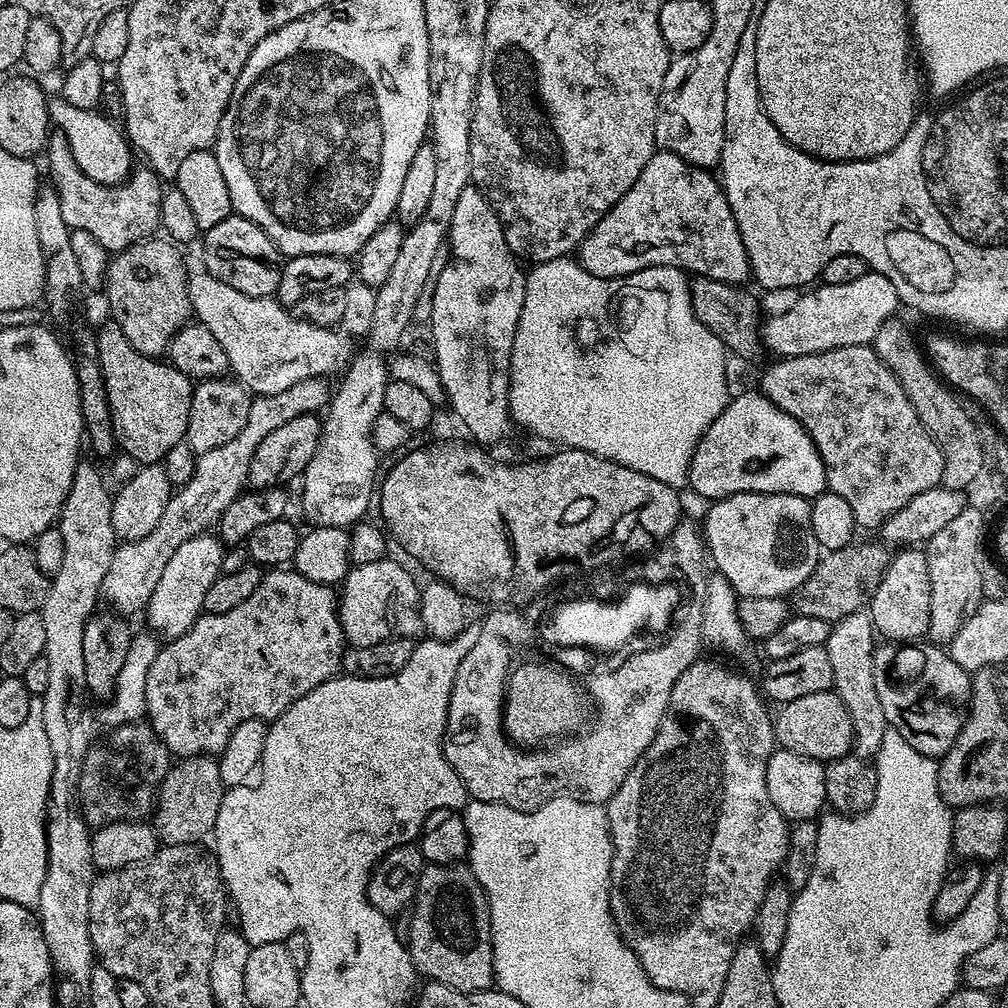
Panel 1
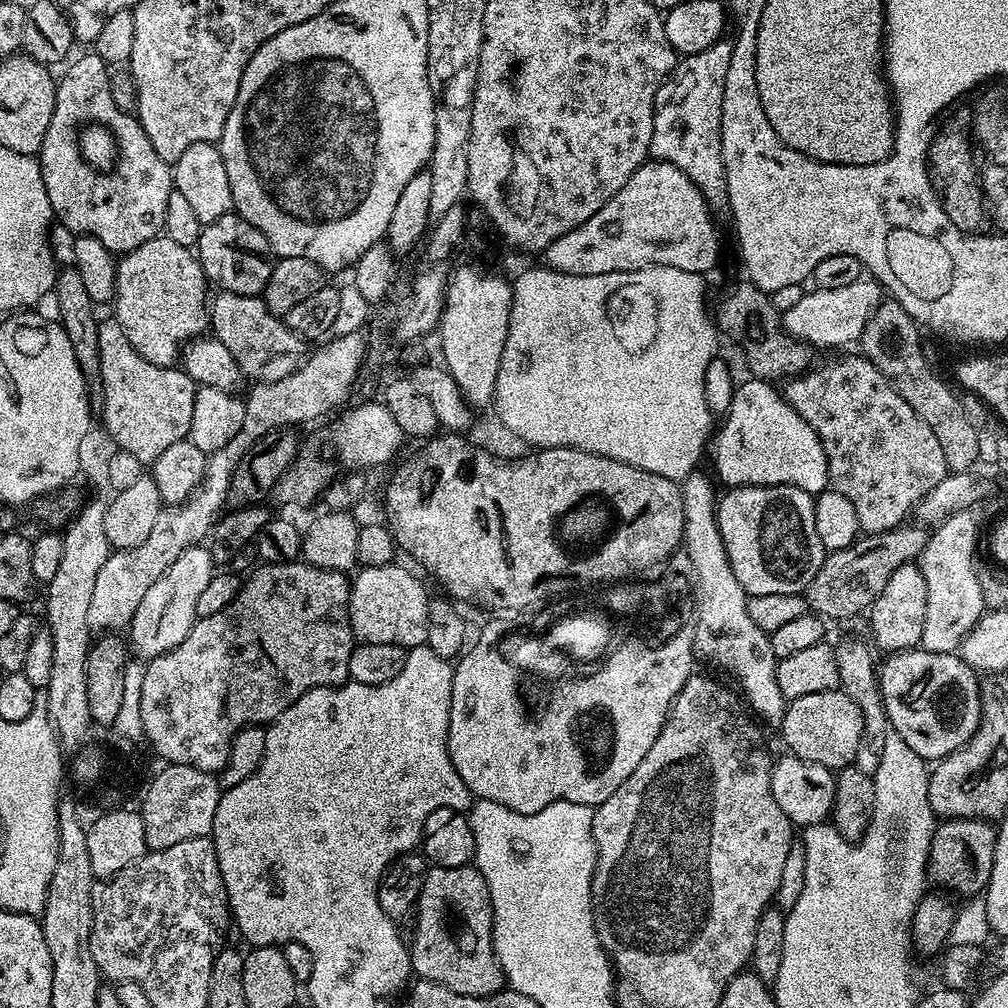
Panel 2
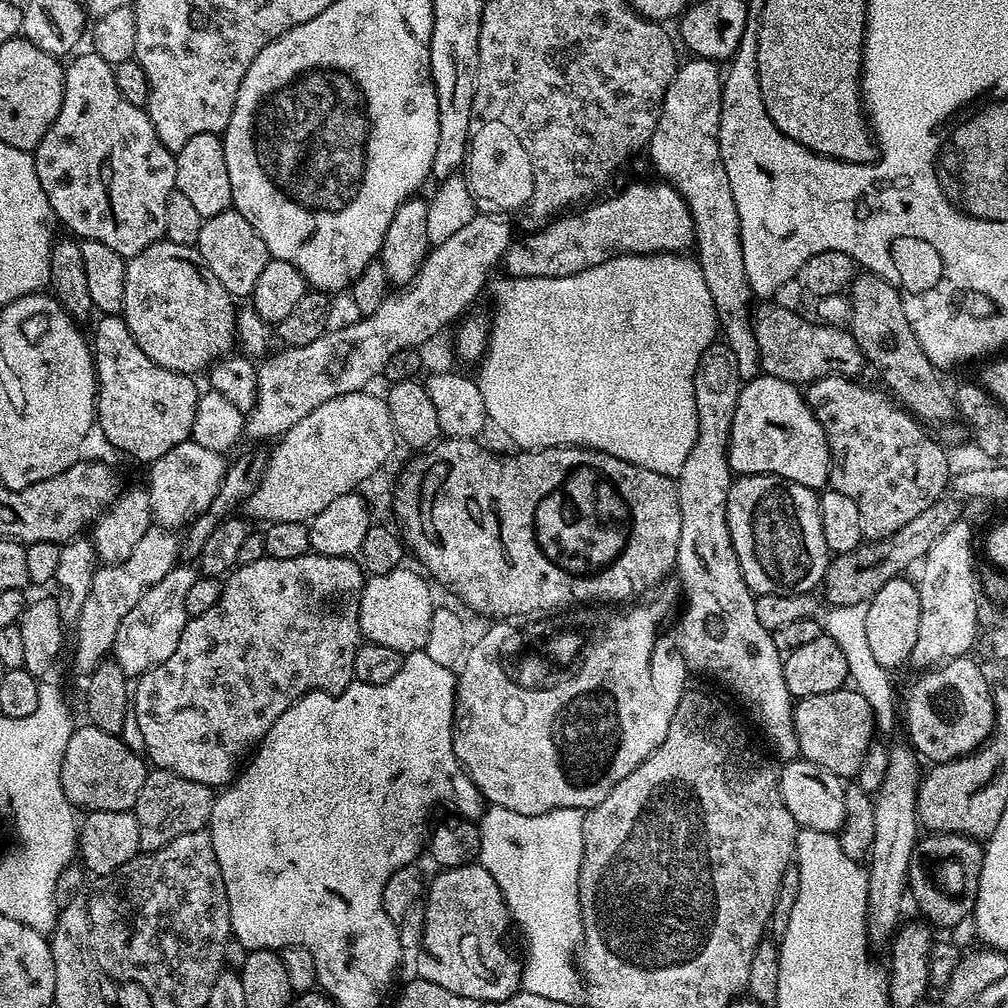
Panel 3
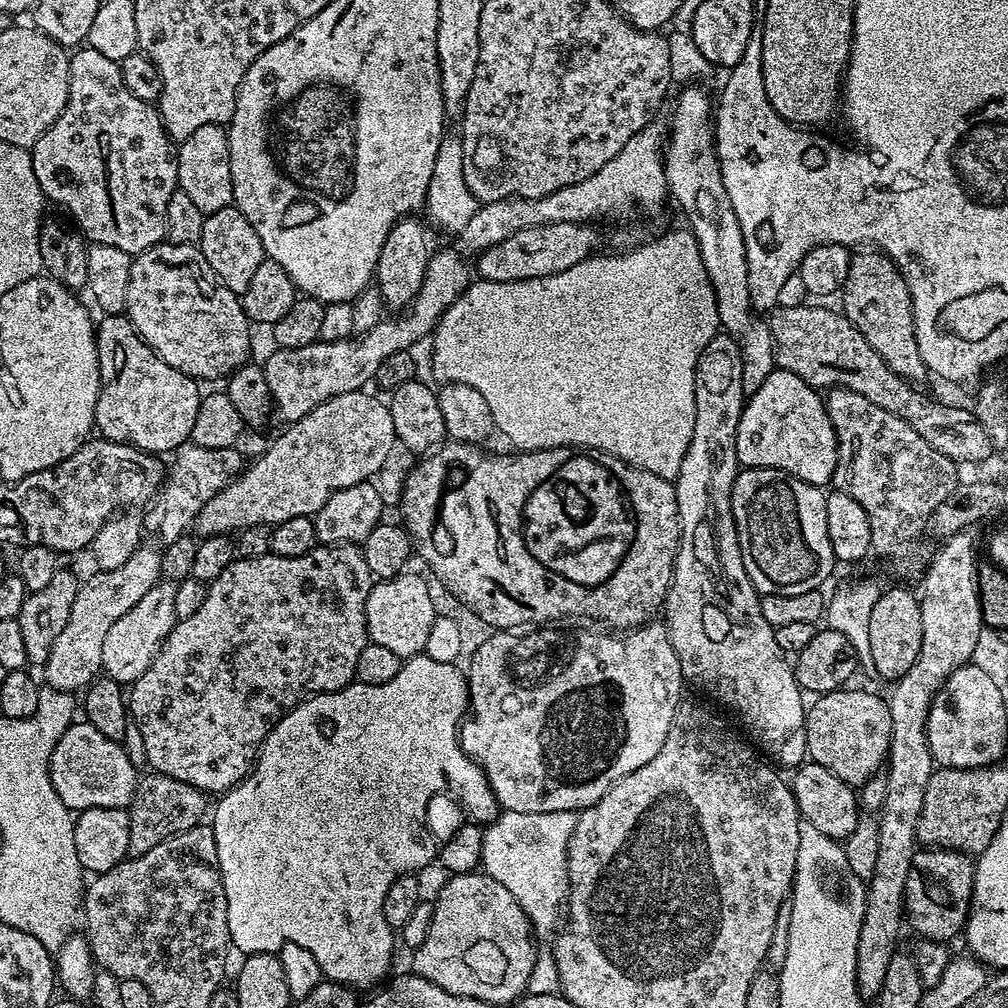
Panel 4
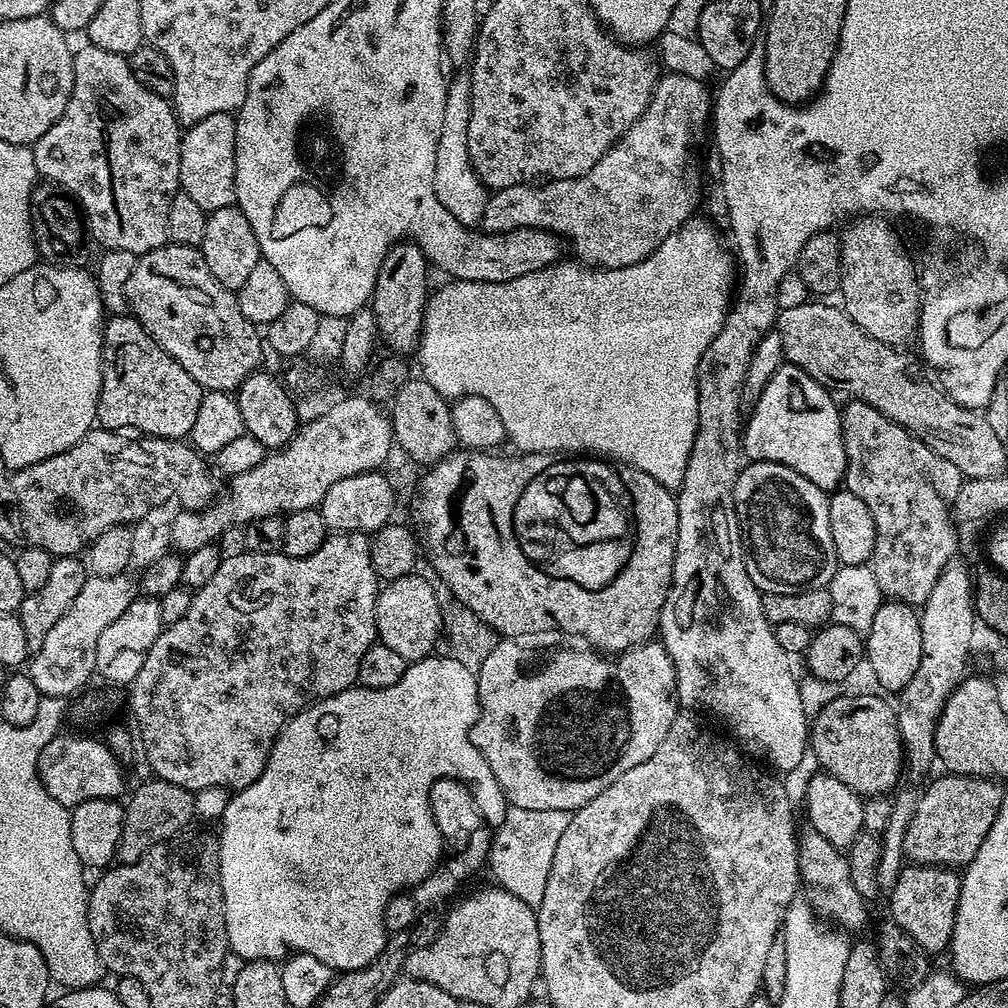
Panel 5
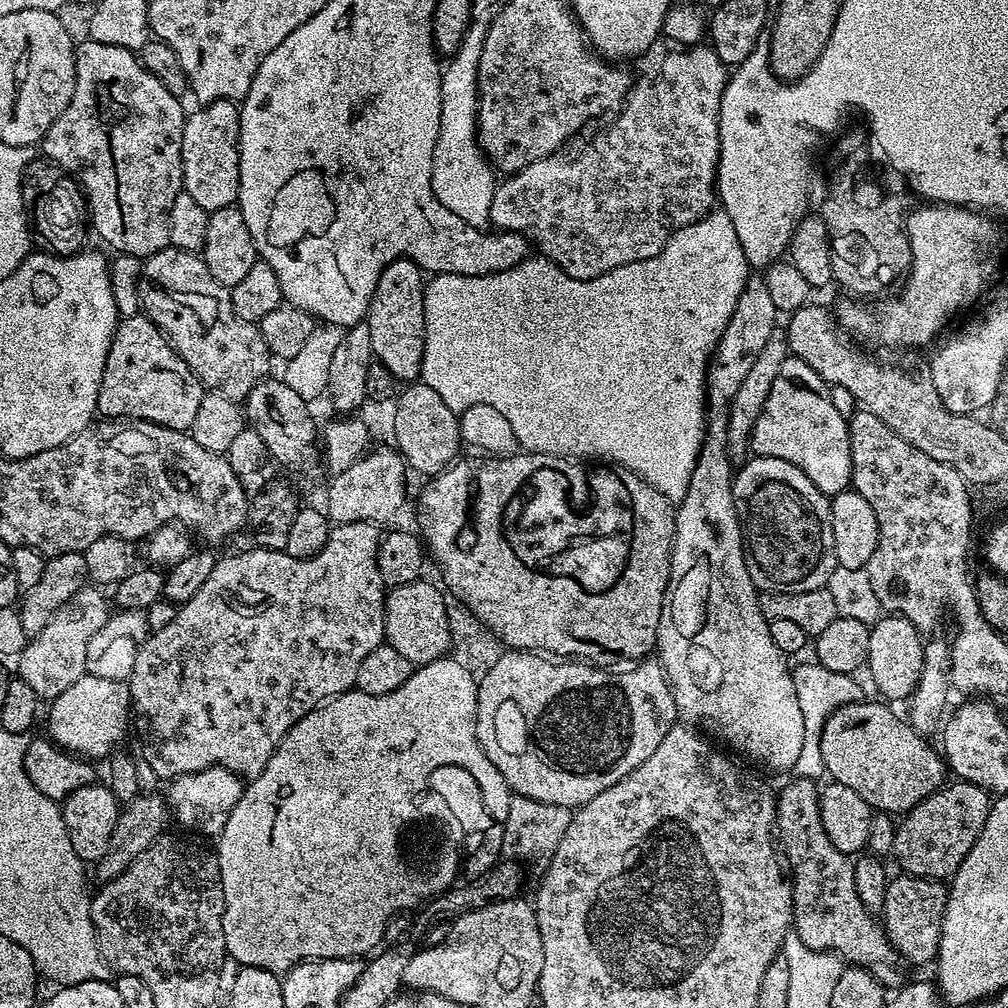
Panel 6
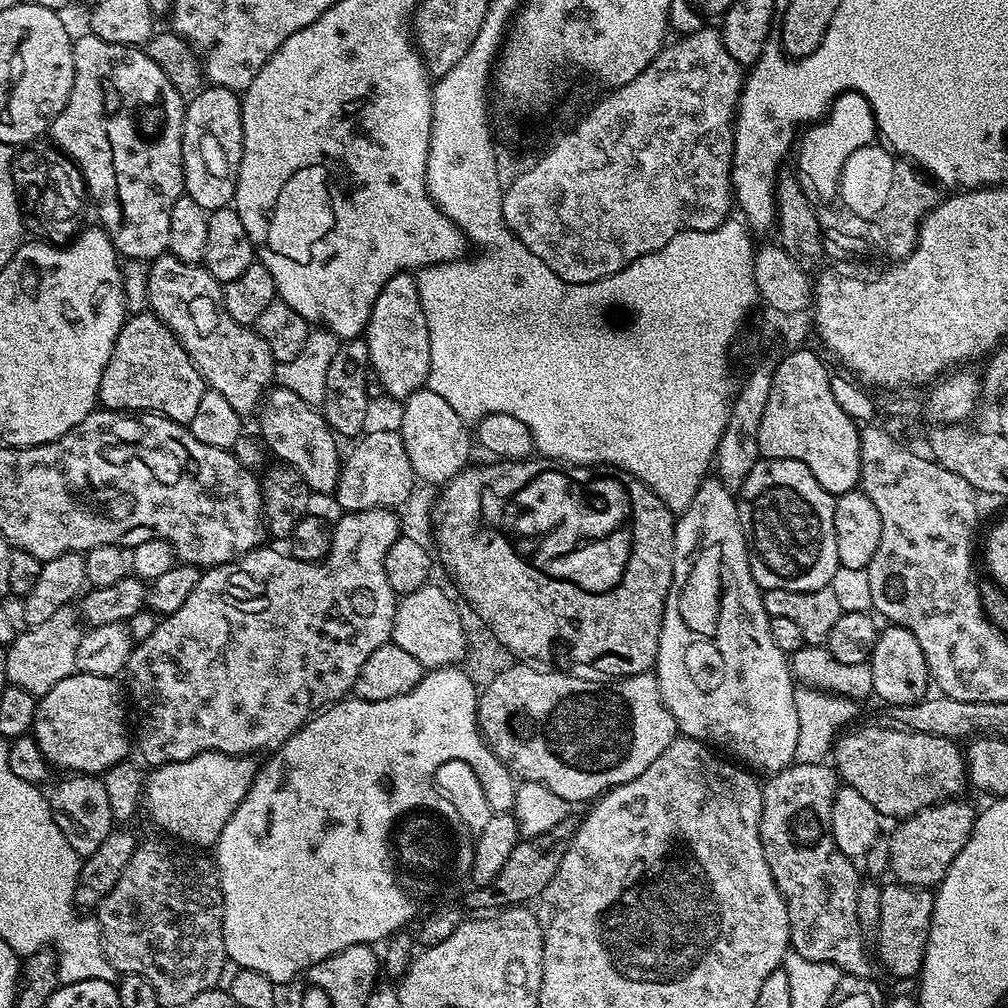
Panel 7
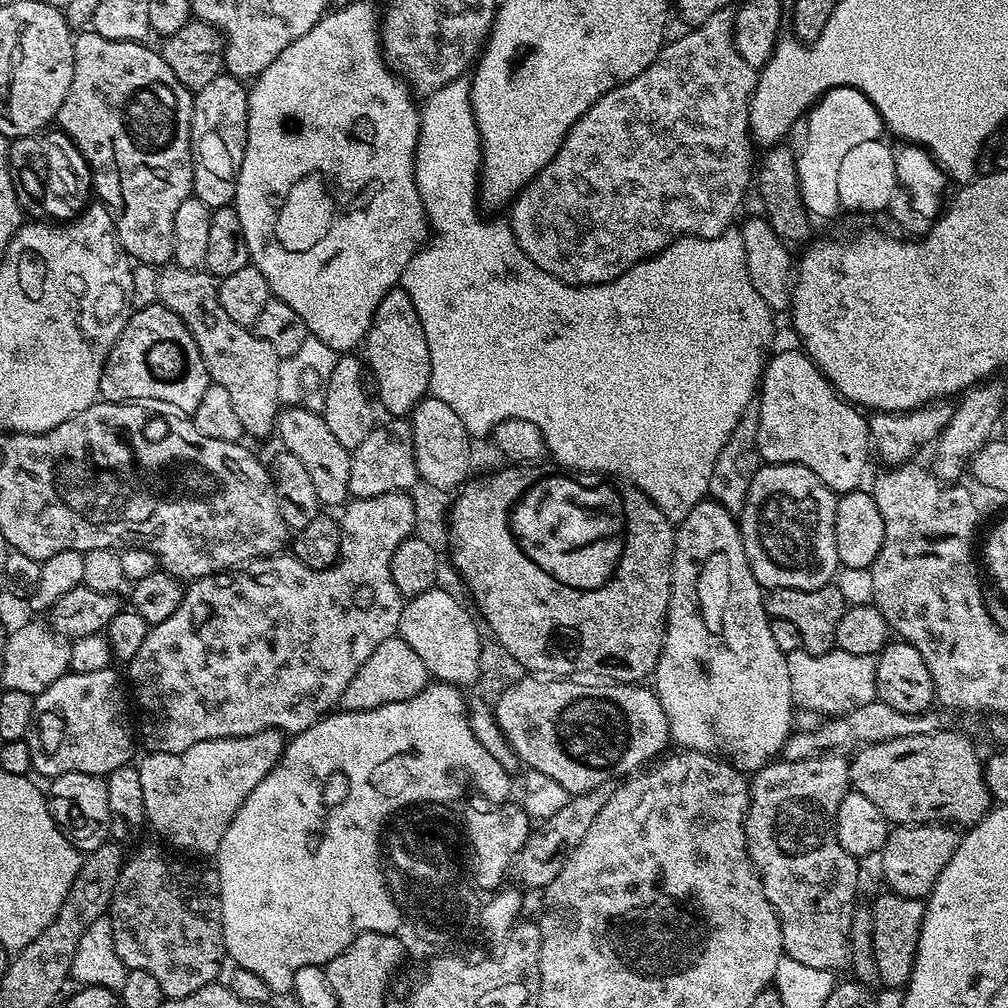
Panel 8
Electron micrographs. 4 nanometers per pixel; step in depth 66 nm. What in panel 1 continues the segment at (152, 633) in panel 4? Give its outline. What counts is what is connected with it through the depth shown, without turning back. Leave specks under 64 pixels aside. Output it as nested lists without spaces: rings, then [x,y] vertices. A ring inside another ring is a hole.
[[[216,534],[195,536],[174,550],[170,562],[166,562],[166,570],[162,570],[162,578],[158,578],[158,586],[154,586],[154,594],[146,609],[147,627],[157,637],[175,638],[190,630],[190,626],[204,612],[210,586],[214,586],[220,576],[225,551],[225,545],[220,543],[220,537]]]

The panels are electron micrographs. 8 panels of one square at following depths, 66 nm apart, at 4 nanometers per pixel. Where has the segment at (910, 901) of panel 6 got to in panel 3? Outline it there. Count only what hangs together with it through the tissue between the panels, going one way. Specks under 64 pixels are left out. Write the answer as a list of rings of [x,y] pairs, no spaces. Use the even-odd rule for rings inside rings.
[[[937,832],[917,839],[916,849],[910,858],[908,892],[911,903],[913,900],[920,907],[920,912],[924,915],[921,917],[937,929],[948,930],[955,930],[958,922],[969,919],[976,910],[983,862],[981,841],[971,836]]]

